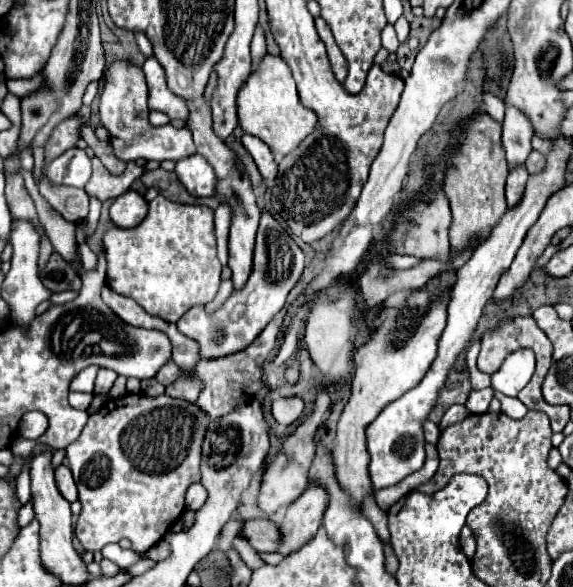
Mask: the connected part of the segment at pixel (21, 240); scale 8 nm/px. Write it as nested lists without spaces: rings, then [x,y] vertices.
[[[19,219],[19,221],[13,223],[13,229],[11,229],[11,245],[13,245],[11,271],[7,273],[7,277],[3,281],[1,295],[9,303],[11,321],[21,325],[21,327],[27,327],[31,323],[31,319],[35,317],[35,307],[41,301],[51,297],[51,291],[47,291],[43,287],[43,283],[39,281],[37,271],[35,271],[35,265],[37,265],[37,259],[39,259],[39,243],[41,243],[41,235],[39,235],[39,231],[35,229],[35,225],[31,221]]]

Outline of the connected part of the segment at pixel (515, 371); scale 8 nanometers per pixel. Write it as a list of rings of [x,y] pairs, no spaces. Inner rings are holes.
[[[531,349],[513,351],[499,371],[491,375],[491,387],[507,397],[517,397],[517,393],[531,381],[535,371],[535,355]]]

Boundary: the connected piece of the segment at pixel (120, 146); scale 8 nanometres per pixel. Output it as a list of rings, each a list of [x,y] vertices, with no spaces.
[[[115,61],[103,73],[103,91],[99,97],[99,119],[109,131],[109,141],[117,159],[129,163],[137,159],[145,161],[179,161],[195,153],[195,143],[187,127],[175,129],[173,125],[153,127],[149,123],[147,107],[147,81],[139,65],[129,61]]]

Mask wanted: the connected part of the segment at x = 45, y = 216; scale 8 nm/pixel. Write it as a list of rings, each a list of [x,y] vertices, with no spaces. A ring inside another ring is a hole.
[[[23,167],[19,169],[19,173],[23,175],[23,181],[25,181],[25,187],[37,207],[37,215],[39,215],[39,223],[43,225],[53,249],[69,263],[77,261],[79,253],[77,253],[77,241],[75,241],[75,225],[65,221],[39,193],[37,189],[37,183],[35,183],[35,177],[31,171],[25,171]]]

